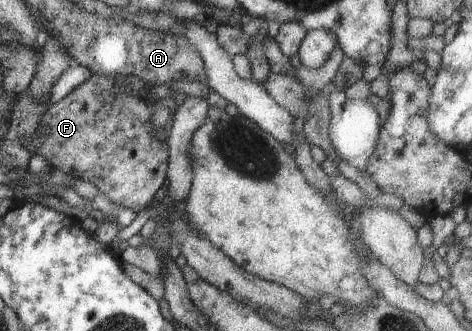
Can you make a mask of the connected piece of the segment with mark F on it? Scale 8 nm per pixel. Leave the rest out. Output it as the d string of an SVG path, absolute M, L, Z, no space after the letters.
M94 72L89 80L77 86L65 98L49 105L38 126L41 130L39 136L25 138L23 144L32 155L41 154L53 168L61 168L73 177L89 180L114 204L141 212L156 202L155 194L165 184L169 158L168 141L161 142L151 134L151 116L157 97L149 85L135 75L112 77Z

